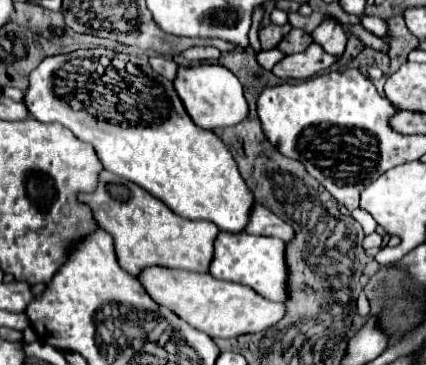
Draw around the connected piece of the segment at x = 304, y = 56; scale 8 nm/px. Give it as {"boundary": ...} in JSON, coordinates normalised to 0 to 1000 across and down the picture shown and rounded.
{"boundary":[[[728,121],[723,137],[700,142],[700,148],[681,148],[667,164],[657,164],[643,181],[643,203],[653,214],[700,214],[700,219],[718,219],[742,208],[746,197],[775,186],[784,170],[793,170],[798,153],[775,153],[751,121]]]}

